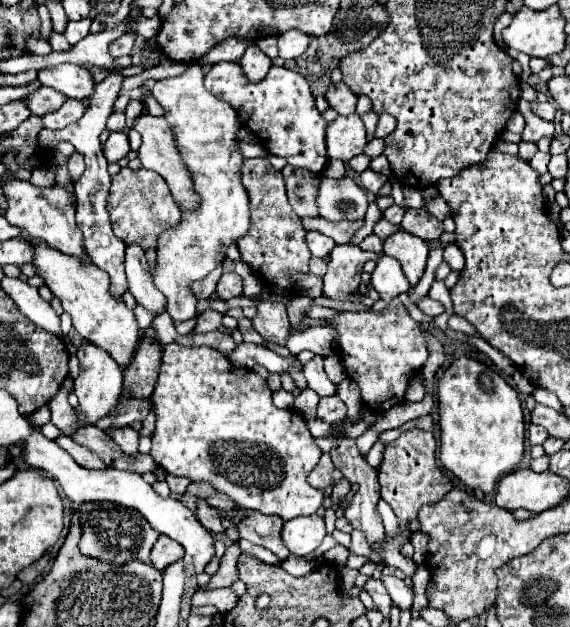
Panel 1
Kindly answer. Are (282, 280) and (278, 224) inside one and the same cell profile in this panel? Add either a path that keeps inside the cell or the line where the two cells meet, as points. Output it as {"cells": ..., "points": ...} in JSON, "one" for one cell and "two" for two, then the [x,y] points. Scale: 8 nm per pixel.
{"cells":"one","points":[[272,256],[269,239]]}

